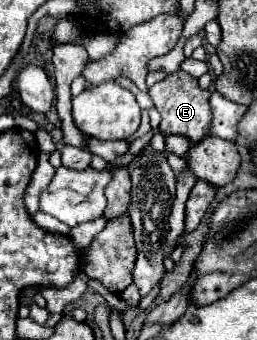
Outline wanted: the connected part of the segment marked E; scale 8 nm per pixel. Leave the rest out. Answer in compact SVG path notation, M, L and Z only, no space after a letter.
M178 70L176 74L166 76L164 80L156 82L150 90L148 90L154 106L158 108L162 122L160 122L160 130L162 136L168 138L172 134L178 136L186 136L190 140L190 144L198 144L200 140L204 140L210 134L210 124L212 124L212 108L210 108L210 90L204 90L198 86L198 80L192 78L190 74L186 74L184 70Z

